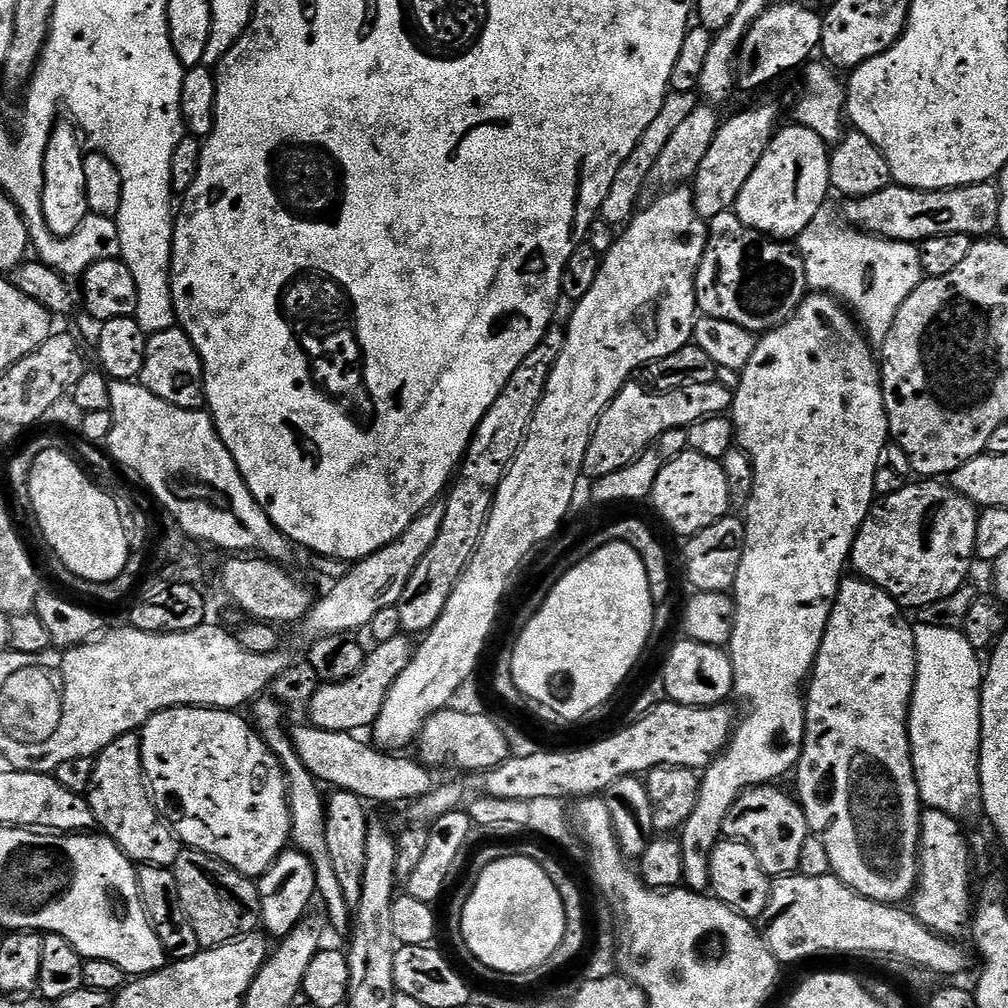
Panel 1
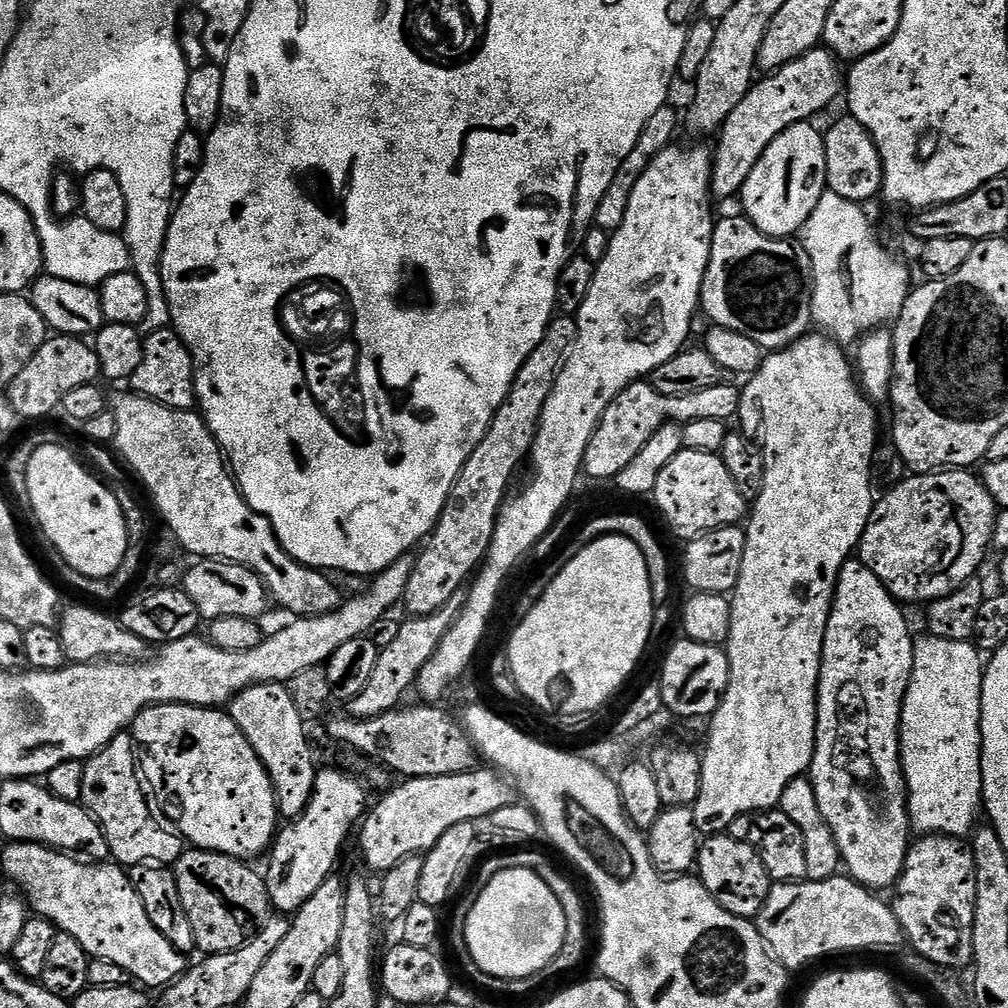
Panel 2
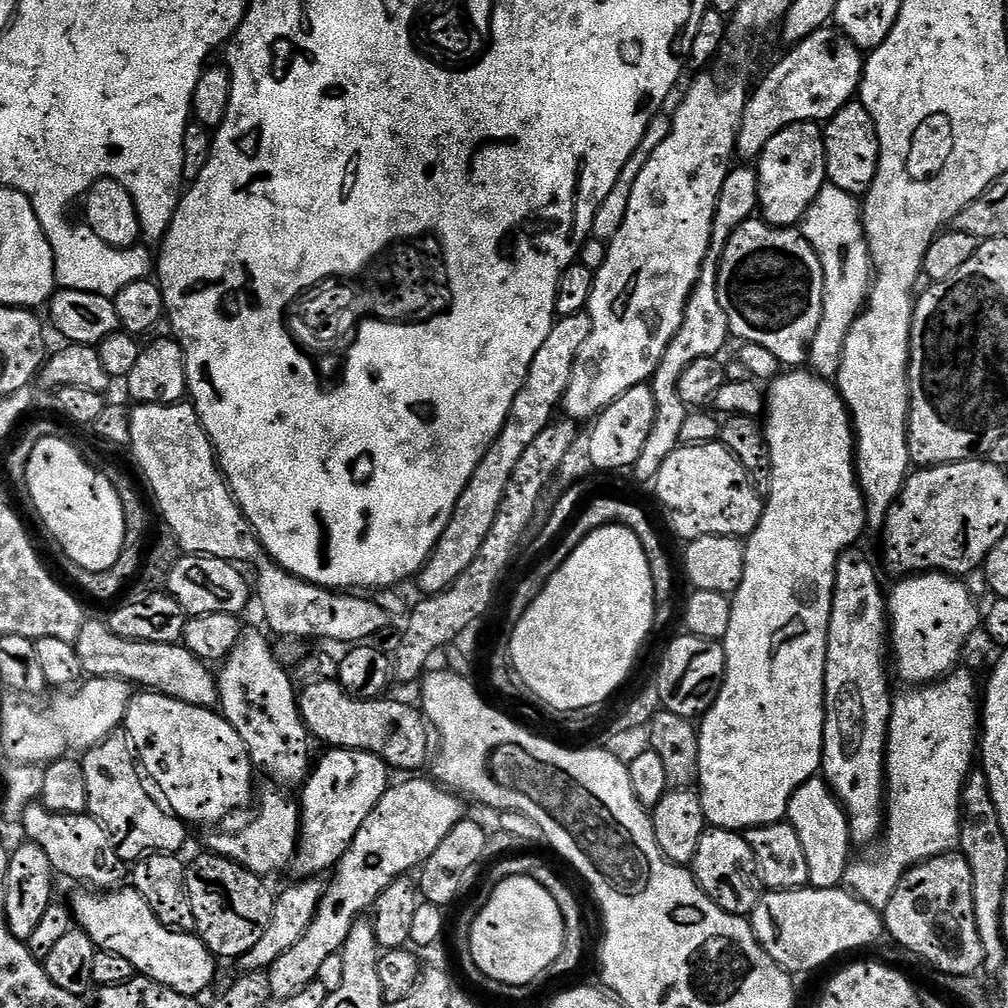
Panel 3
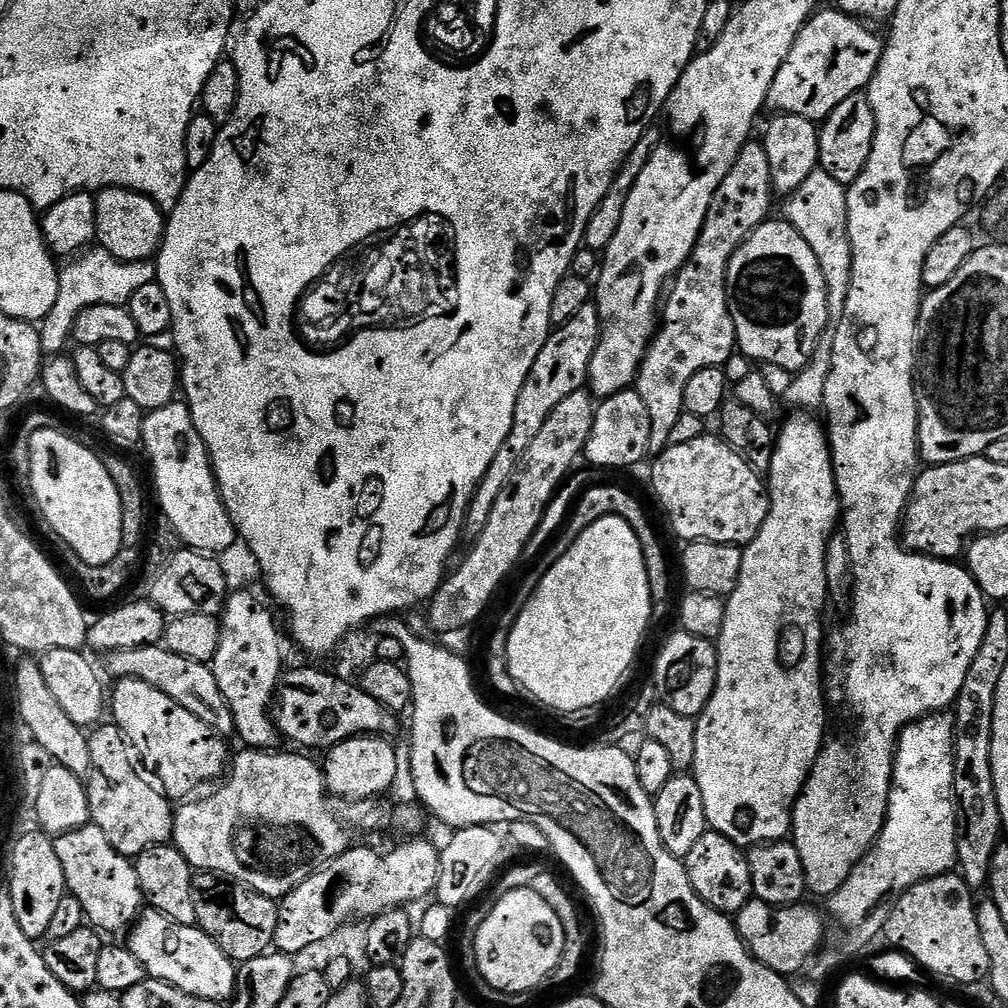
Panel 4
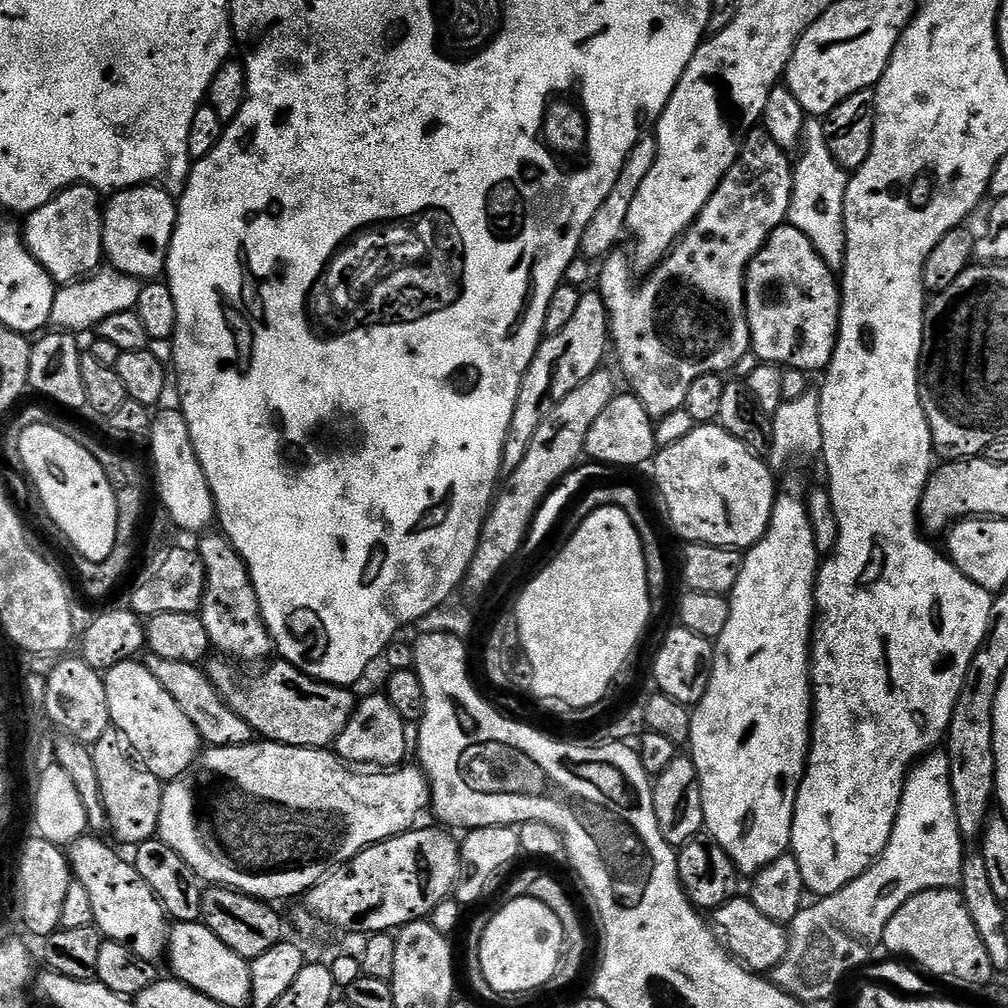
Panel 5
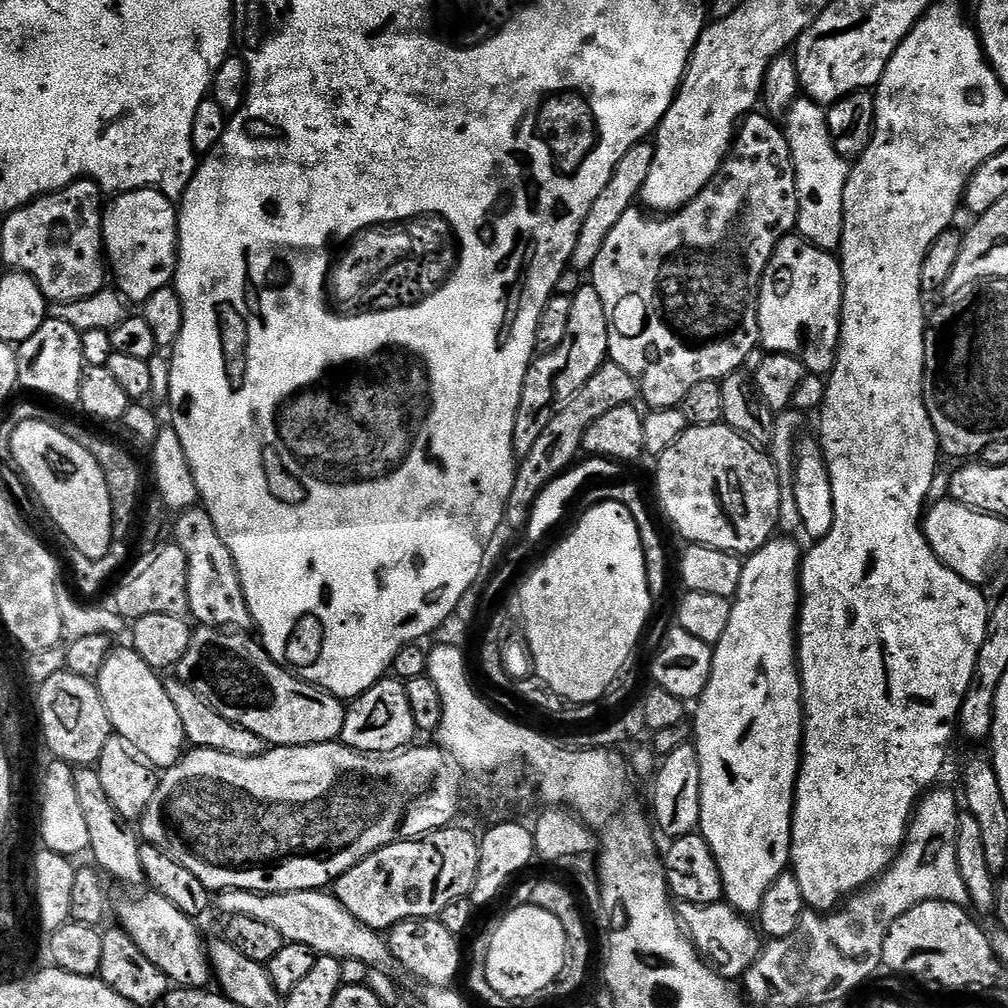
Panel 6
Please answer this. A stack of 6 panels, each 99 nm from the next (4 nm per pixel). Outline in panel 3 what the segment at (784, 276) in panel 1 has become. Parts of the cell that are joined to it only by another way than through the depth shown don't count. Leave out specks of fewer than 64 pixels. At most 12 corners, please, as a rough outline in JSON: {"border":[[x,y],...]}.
{"border":[[742,222],[718,265],[737,341],[800,366],[822,262],[795,227]]}

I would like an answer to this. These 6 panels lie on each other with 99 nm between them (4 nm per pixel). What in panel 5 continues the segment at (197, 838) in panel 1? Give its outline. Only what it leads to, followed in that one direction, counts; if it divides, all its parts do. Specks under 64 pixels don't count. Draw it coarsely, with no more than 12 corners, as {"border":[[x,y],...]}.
{"border":[[103,673],[112,724],[162,782],[202,751],[194,722],[150,674]]}

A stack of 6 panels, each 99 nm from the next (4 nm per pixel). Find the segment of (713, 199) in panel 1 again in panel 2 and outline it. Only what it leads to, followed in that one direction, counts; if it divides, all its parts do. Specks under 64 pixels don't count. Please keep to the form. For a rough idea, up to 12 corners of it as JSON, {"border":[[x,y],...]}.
{"border":[[817,46],[757,79],[714,144],[712,194],[739,197],[758,158],[842,92]]}

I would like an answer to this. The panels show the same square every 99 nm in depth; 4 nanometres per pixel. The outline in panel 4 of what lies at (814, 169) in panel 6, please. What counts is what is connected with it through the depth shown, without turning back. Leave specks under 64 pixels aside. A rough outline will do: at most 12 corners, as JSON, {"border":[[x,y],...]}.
{"border":[[817,170],[783,215],[822,266],[829,313],[852,282],[845,185]]}

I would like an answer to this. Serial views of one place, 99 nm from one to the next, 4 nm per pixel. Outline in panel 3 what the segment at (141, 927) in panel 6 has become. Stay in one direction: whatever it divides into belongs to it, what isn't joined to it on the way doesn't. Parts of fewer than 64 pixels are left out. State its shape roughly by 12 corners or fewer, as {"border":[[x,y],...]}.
{"border":[[24,811],[22,829],[53,873],[112,890],[125,879],[93,816]]}

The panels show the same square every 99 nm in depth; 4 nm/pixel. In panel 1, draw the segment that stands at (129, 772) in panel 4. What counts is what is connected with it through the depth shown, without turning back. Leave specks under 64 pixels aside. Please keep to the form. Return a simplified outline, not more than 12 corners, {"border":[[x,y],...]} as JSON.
{"border":[[140,737],[95,757],[86,799],[137,865],[182,845],[152,803]]}

